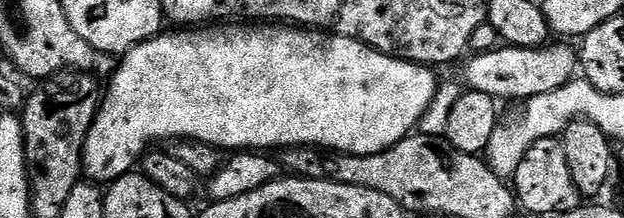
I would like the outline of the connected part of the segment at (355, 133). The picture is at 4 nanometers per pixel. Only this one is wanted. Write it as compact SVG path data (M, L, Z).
M230 24L225 28L182 28L174 33L178 34L163 32L156 38L141 42L139 46L133 46L117 63L109 79L110 90L108 86L98 108L98 115L86 137L86 147L82 149L82 173L89 181L109 184L124 177L139 165L143 155L155 145L153 142L166 144L171 140L194 139L217 146L223 152L274 152L274 149L277 151L288 146L313 146L340 154L379 154L404 140L407 134L415 133L440 85L440 78L434 75L437 73L431 67L419 66L417 62L405 62L402 58L389 58L387 54L373 50L371 46L357 42L354 38L341 38L338 34L299 28L293 24Z

